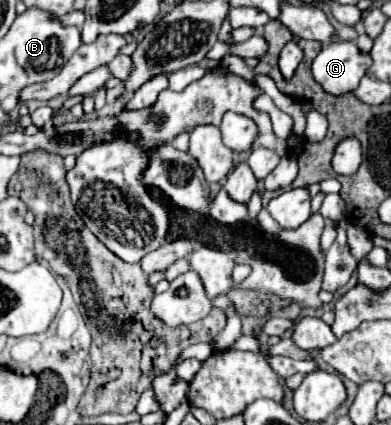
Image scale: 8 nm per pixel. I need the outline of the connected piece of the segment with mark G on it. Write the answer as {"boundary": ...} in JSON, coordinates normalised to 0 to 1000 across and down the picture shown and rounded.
{"boundary":[[[852,96],[841,111],[831,106],[821,115],[821,125],[806,134],[801,144],[801,181],[806,191],[847,224],[882,224],[882,219],[903,219],[923,191],[923,181],[939,172],[944,153],[954,148],[954,139],[944,134],[944,125],[918,120],[918,111],[908,106],[908,96]]]}

